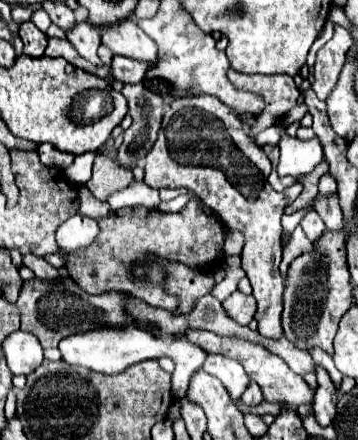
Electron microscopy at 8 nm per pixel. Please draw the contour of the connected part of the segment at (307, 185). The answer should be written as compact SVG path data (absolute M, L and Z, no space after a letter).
M323 161L311 175L303 175L303 177L300 177L303 185L301 195L285 209L285 213L295 213L295 211L299 211L301 207L305 207L305 205L317 195L317 183L319 183L319 177L321 177L323 173L327 173L327 163L325 163L325 161Z

